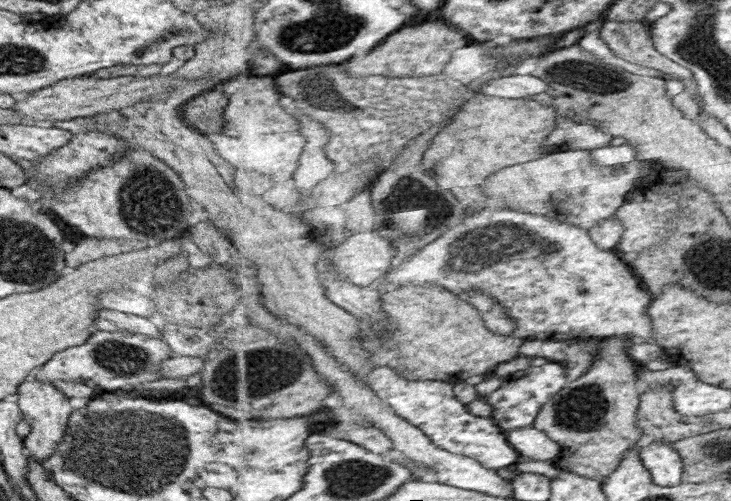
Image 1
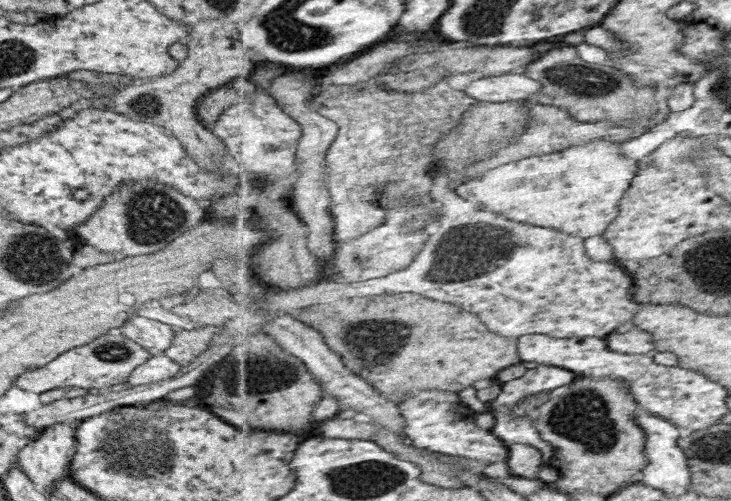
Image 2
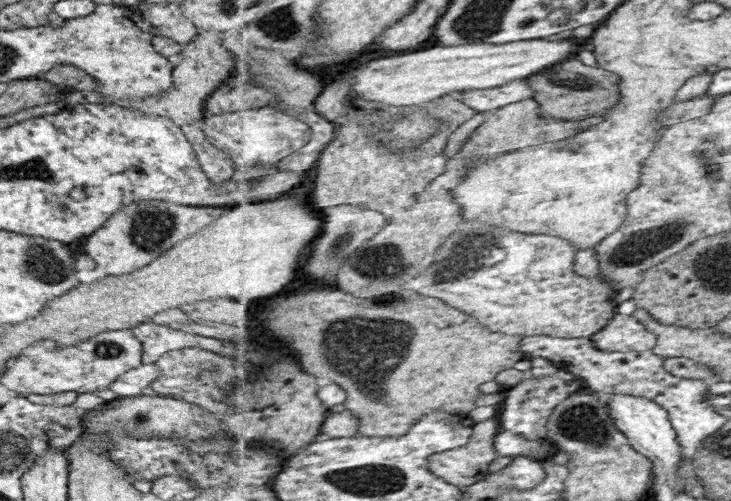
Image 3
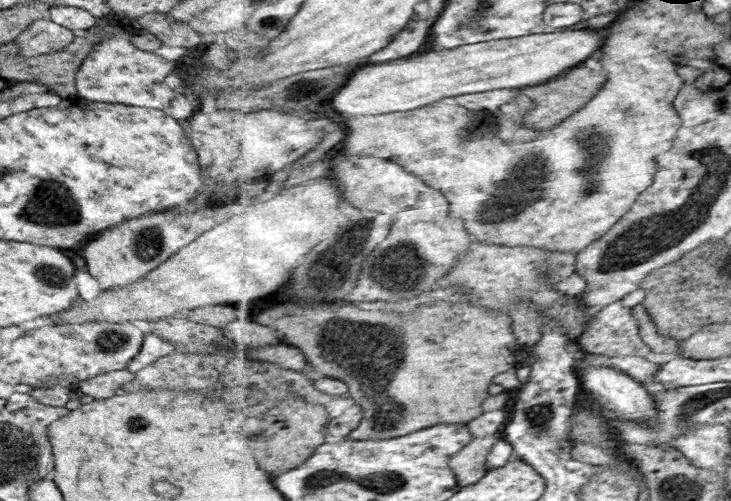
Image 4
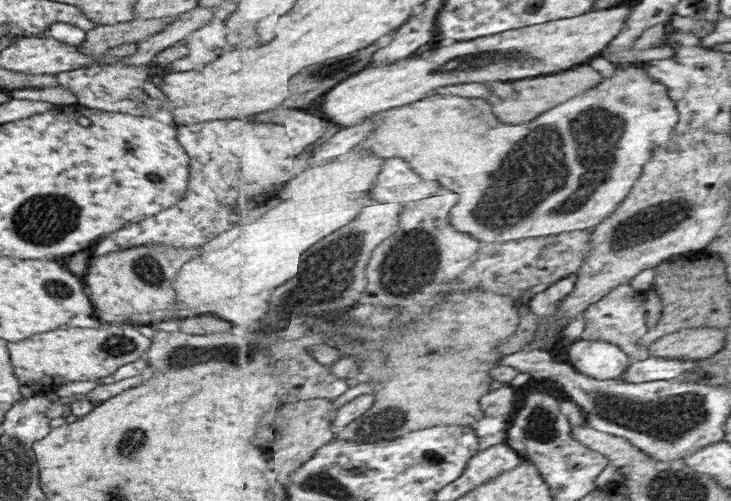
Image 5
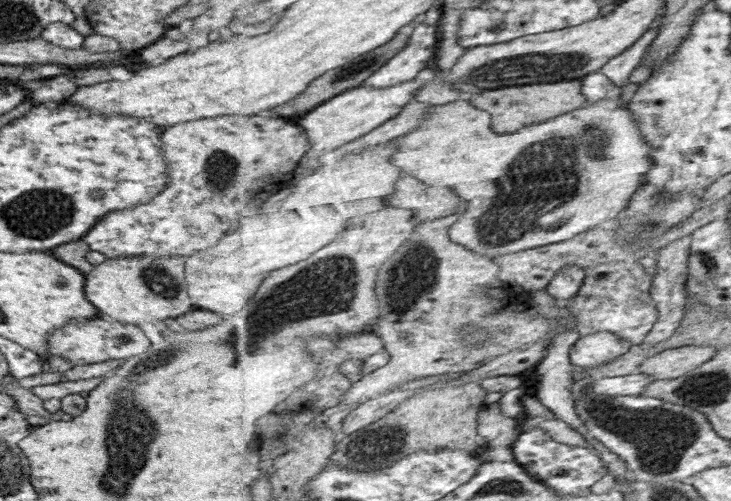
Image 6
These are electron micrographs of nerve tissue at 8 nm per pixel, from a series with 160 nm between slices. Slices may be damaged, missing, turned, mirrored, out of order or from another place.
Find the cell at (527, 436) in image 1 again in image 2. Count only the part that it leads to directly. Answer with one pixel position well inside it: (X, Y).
(525, 461)

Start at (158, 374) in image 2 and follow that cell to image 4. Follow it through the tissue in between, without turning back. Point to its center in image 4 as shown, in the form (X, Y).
(101, 387)

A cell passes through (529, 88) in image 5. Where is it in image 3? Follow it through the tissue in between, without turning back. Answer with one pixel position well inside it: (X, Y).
(574, 91)

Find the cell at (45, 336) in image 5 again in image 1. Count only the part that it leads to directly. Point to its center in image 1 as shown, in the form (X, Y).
(114, 360)

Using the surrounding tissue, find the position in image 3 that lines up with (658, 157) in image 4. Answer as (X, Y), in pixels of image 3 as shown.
(658, 157)

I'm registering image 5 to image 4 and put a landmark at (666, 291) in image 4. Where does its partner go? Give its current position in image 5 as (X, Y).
(666, 282)

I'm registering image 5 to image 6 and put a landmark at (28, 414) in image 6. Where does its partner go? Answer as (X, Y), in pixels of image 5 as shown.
(28, 423)

